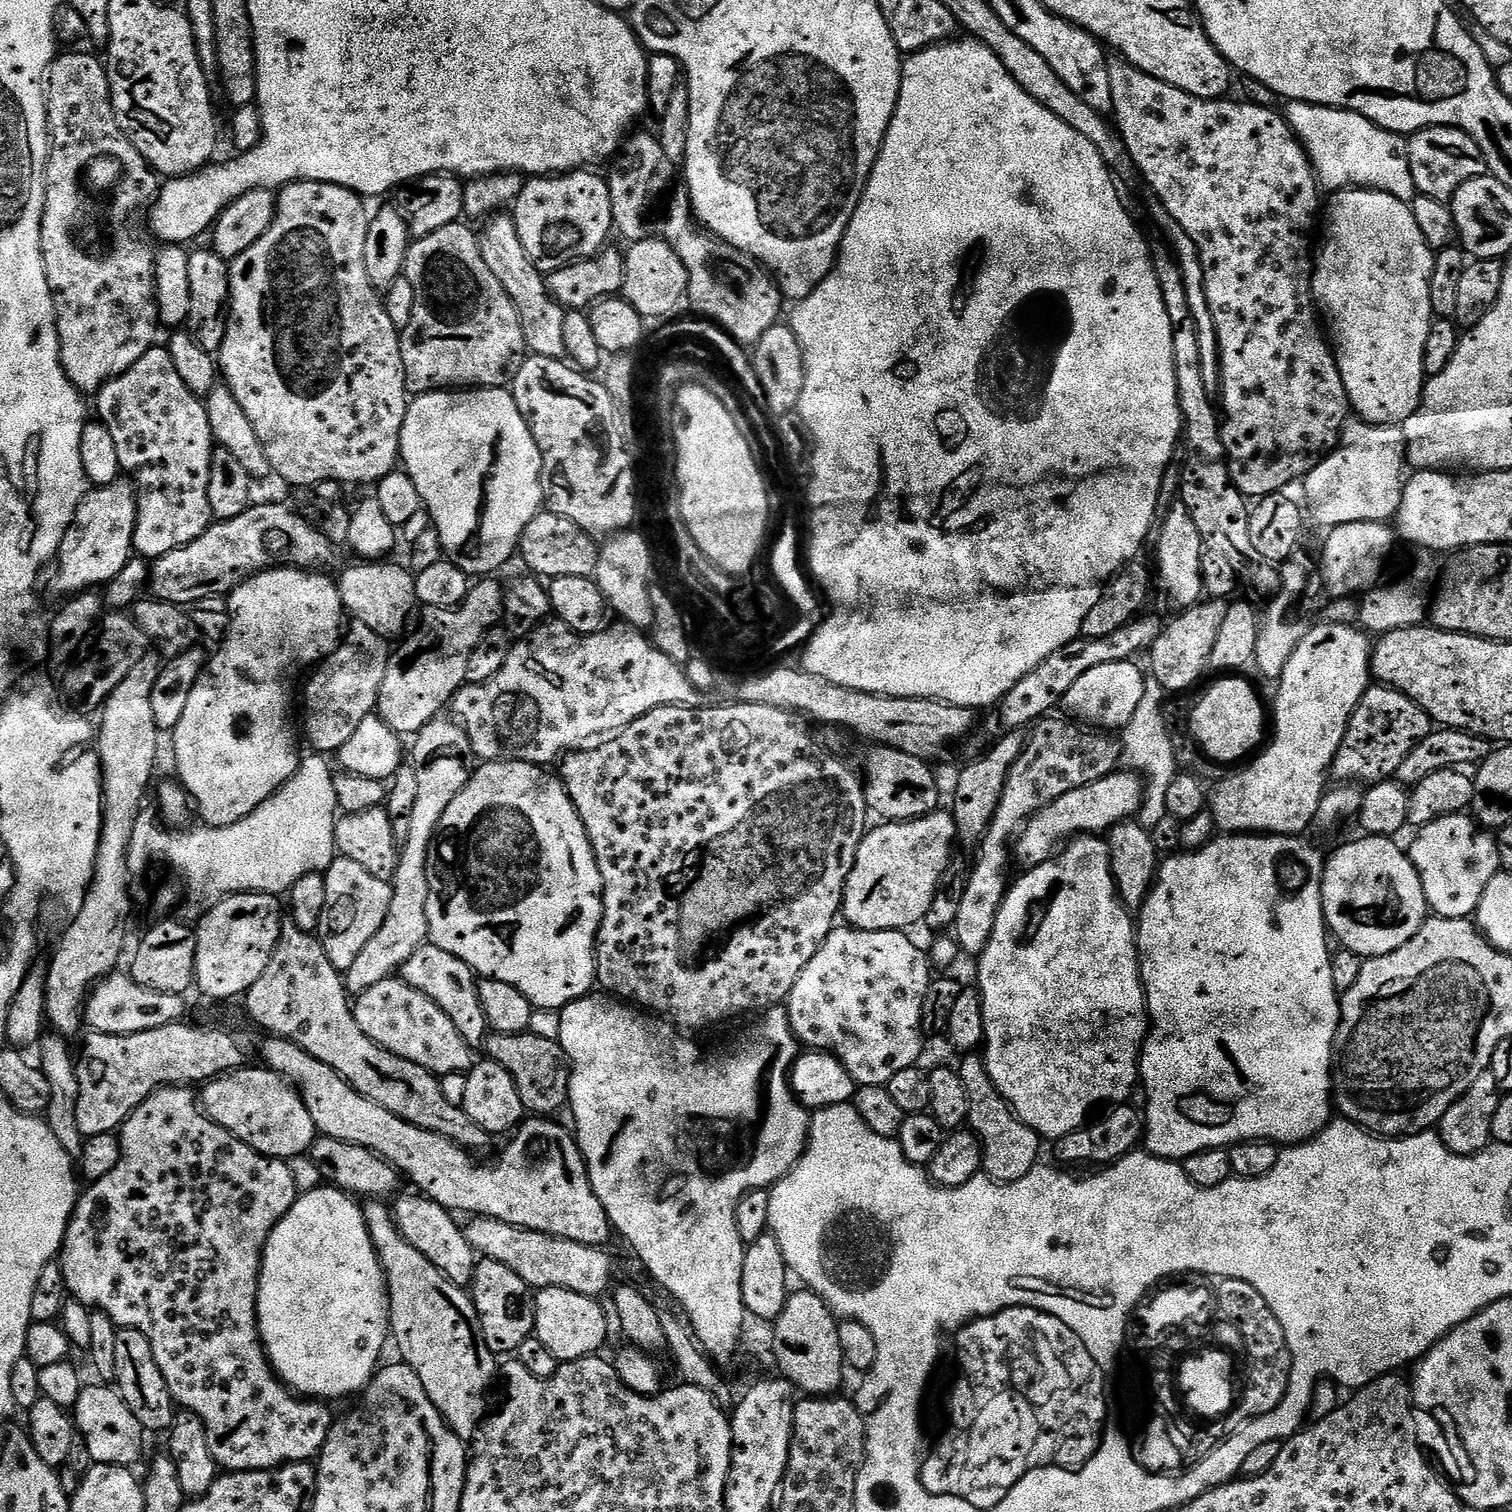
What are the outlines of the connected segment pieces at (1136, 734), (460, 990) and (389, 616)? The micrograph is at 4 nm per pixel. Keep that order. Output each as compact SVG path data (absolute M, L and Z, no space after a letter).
M1147 673L1144 678L1144 690L1142 701L1134 712L1134 718L1122 730L1121 763L1129 770L1146 777L1146 791L1143 805L1138 813L1138 823L1144 829L1156 832L1169 817L1166 810L1166 792L1170 788L1173 778L1178 775L1176 768L1176 754L1172 746L1172 740L1166 728L1166 722L1162 714L1162 702L1166 699L1166 693L1161 683L1152 673Z
M425 942L421 948L414 950L414 954L410 954L398 976L414 986L414 990L422 990L422 994L426 994L430 1002L437 1004L442 1014L446 1014L446 1018L454 1022L458 1034L462 1034L464 1041L473 1050L479 1049L479 1044L481 1047L487 1041L490 1029L486 1022L486 1012L482 1010L482 1002L478 998L478 977L469 964L462 962L462 958L454 958L454 954L442 950L436 944Z
M356 562L353 568L338 576L340 597L345 609L355 619L361 620L374 634L393 638L408 624L412 607L417 607L416 582L407 567L399 568L392 562Z

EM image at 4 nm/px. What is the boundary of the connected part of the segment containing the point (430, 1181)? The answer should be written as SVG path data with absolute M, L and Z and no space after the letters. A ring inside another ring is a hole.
M268 1038L264 1044L263 1063L273 1072L279 1072L289 1084L298 1089L306 1110L310 1110L310 1118L314 1118L314 1126L320 1136L329 1136L370 1150L391 1165L407 1183L409 1180L416 1187L413 1189L417 1193L438 1202L438 1206L447 1208L453 1214L473 1212L471 1215L476 1218L501 1220L516 1228L529 1228L531 1232L545 1232L563 1240L593 1246L607 1245L608 1235L613 1235L614 1229L608 1222L606 1210L592 1189L588 1168L584 1164L584 1157L580 1155L580 1145L569 1129L567 1132L562 1125L555 1124L555 1119L525 1119L515 1129L511 1137L513 1140L505 1146L504 1153L493 1164L475 1164L460 1149L463 1147L457 1141L447 1140L436 1132L427 1132L418 1126L407 1124L402 1118L390 1114L390 1110L378 1106L378 1102L354 1090L330 1066L318 1062L318 1058L306 1054L306 1050L288 1040Z

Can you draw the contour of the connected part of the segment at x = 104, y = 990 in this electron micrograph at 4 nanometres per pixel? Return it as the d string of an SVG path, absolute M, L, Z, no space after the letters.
M117 970L105 976L92 989L84 1006L82 1020L91 1031L107 1036L142 1034L143 1031L158 1030L167 1024L181 1023L185 1019L184 999L183 995L175 996L138 986L138 982L134 982L127 971Z

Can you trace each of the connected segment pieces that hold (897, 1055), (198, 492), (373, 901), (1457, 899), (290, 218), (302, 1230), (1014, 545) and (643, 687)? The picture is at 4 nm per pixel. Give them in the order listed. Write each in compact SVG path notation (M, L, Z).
M837 926L828 935L826 942L818 950L818 954L814 954L814 958L810 958L810 962L806 962L806 970L802 970L798 982L794 982L792 993L788 996L786 1007L788 1017L792 1023L792 1033L796 1035L797 1041L805 1049L815 1050L817 1052L831 1052L832 1055L838 1057L847 1066L848 1073L856 1079L857 1085L887 1086L890 1078L894 1078L894 1074L898 1074L898 1070L906 1070L907 1068L913 1067L919 1061L916 1059L919 1058L920 1051L924 1048L926 1033L924 1023L922 1022L922 1006L924 1005L926 990L930 983L928 968L930 969L930 960L926 955L925 949L923 952L908 937L908 934L905 934L903 931L859 932L857 928L851 926Z
M154 346L126 374L114 378L95 393L96 412L99 423L110 430L114 446L118 449L121 473L127 474L136 485L136 529L132 543L135 555L140 558L155 558L170 554L190 542L194 542L213 523L210 510L210 466L214 441L210 430L208 405L195 396L182 382L174 366L174 358L167 347Z
M345 856L333 860L323 878L326 882L326 910L322 910L318 935L326 950L326 958L330 958L332 965L343 974L350 970L366 942L378 934L382 922L386 922L392 886L389 881L374 878L370 870L358 866L358 862L350 862Z
M1471 815L1443 816L1423 825L1412 840L1410 855L1418 870L1429 909L1442 918L1467 920L1475 913L1486 886L1501 871L1500 845L1495 835L1481 830Z
M295 180L292 184L286 184L279 189L276 198L276 217L270 230L266 230L266 234L262 234L262 238L258 238L258 242L254 242L250 250L243 252L230 264L230 303L226 313L228 329L218 353L218 372L223 383L234 394L234 398L238 398L238 406L246 410L246 418L250 418L254 434L258 434L258 442L262 442L262 450L266 450L266 458L270 462L272 472L296 488L312 490L328 481L337 481L344 486L375 486L388 474L397 471L400 460L400 435L410 403L410 393L404 385L400 332L390 322L381 293L370 282L370 274L366 274L366 234L370 211L368 212L364 204L367 203L357 192L351 192L337 184L313 180Z
M321 1186L297 1195L294 1206L290 1206L290 1210L274 1226L266 1246L262 1249L260 1258L260 1289L256 1295L256 1321L260 1327L260 1341L264 1344L264 1350L268 1354L268 1362L272 1365L272 1371L297 1396L321 1402L333 1402L332 1400L340 1400L343 1396L353 1395L352 1397L355 1397L371 1384L372 1377L376 1375L382 1364L380 1355L383 1354L384 1347L387 1344L389 1347L390 1344L388 1283L384 1280L384 1271L376 1257L372 1239L364 1221L364 1209L347 1192L341 1192L339 1188L331 1186Z
M956 38L951 42L913 52L903 61L900 69L898 106L886 130L886 138L872 167L868 184L850 218L850 226L846 230L844 241L840 244L836 264L827 278L805 300L795 305L796 313L793 314L792 320L790 319L790 327L804 351L806 382L798 405L798 416L806 425L807 435L814 445L810 455L816 460L816 485L814 485L816 504L824 504L824 508L816 515L814 554L818 554L821 565L826 566L828 585L834 593L834 599L838 601L838 615L832 616L831 622L824 624L822 638L811 638L807 641L808 649L804 652L802 667L805 672L821 676L829 684L853 688L859 692L879 696L941 700L944 704L980 710L983 709L983 704L999 705L1000 699L1027 672L1033 672L1042 662L1046 662L1046 658L1050 658L1050 654L1062 650L1071 640L1077 639L1082 633L1082 622L1086 622L1086 614L1090 614L1098 598L1102 598L1104 585L1125 564L1133 563L1139 557L1136 555L1139 554L1140 547L1143 546L1144 539L1152 528L1152 519L1158 516L1156 503L1160 497L1162 478L1170 467L1168 459L1175 454L1176 444L1178 448L1178 441L1182 436L1182 421L1174 378L1172 323L1166 314L1166 302L1162 302L1156 266L1153 257L1148 257L1148 248L1144 245L1131 214L1124 209L1124 204L1116 193L1117 181L1102 162L1102 154L1098 154L1098 150L1094 150L1094 146L1086 142L1086 138L1082 138L1078 130L1066 126L1062 118L1050 114L1050 110L1046 110L1046 107L1036 102L1030 94L1026 94L1018 86L1018 82L1010 76L993 50L979 40L960 39Z
M543 628L533 631L529 640L517 639L513 643L502 670L498 670L494 678L485 684L465 683L452 697L451 715L464 727L464 733L470 738L473 757L484 762L517 760L552 766L568 753L579 752L593 742L619 732L655 708L701 707L702 693L694 686L694 682L690 682L685 665L673 660L663 647L655 648L639 631L605 630L589 636L578 636L567 630L551 632Z

